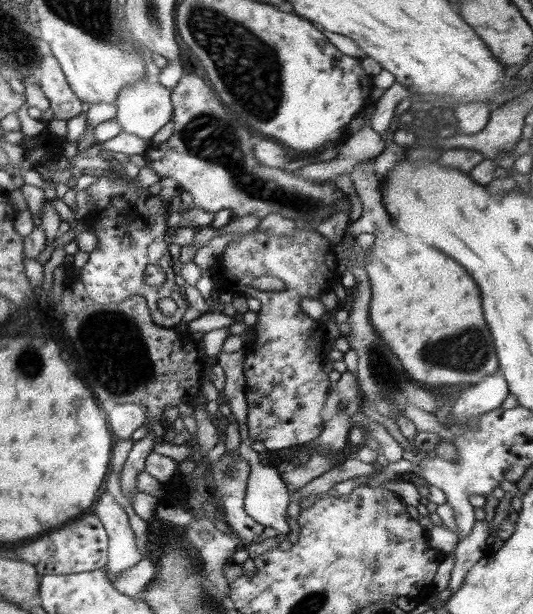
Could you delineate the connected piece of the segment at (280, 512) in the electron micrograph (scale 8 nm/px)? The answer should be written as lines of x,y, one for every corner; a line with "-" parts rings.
240,444
238,448
241,458
250,464
250,473
246,484
246,493
244,498
244,507
246,513
261,523
264,528
274,528
277,533
290,534
289,523
287,523
286,512
290,502
290,494
287,485
283,482
280,472
275,465
262,465
259,461
258,452
251,448
251,444

